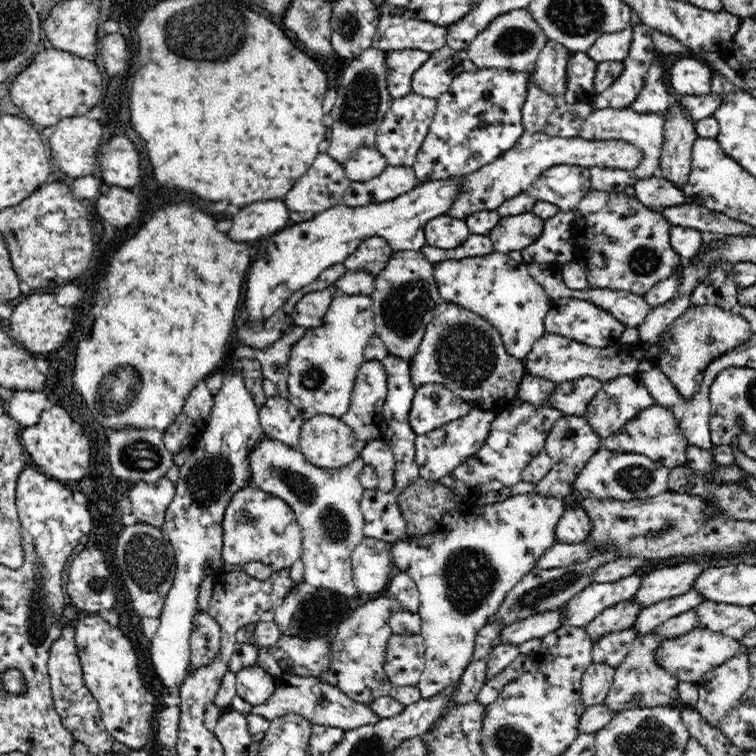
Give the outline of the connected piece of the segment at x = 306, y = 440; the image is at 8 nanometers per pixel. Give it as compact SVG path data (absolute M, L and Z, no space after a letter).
M318 414L304 420L298 449L318 468L342 468L359 457L357 437L341 418Z

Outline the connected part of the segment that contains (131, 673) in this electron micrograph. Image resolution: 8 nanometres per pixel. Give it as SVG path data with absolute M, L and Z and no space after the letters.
M98 614L87 615L75 624L75 640L83 679L90 695L98 702L103 727L119 744L132 750L142 748L152 734L152 720L157 709L148 702L148 690L136 672L136 654L121 629L110 625Z

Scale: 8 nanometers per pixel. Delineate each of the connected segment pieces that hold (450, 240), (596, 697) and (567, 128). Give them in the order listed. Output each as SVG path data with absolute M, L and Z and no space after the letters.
M448 215L438 216L430 220L426 224L424 232L428 246L446 250L460 246L470 234L465 220Z
M593 663L584 672L580 692L582 694L583 704L587 708L605 703L614 676L615 670L604 664Z
M560 103L550 114L542 133L550 136L572 138L579 136L583 120L593 111L591 105L584 103Z

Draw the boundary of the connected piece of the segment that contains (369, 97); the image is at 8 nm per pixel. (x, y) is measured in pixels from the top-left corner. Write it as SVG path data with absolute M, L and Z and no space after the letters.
M371 46L351 59L337 80L336 101L330 110L330 118L333 118L334 122L328 128L331 144L327 154L340 165L343 165L348 156L358 148L375 144L380 123L393 101L387 89L389 68L385 60L386 51Z

